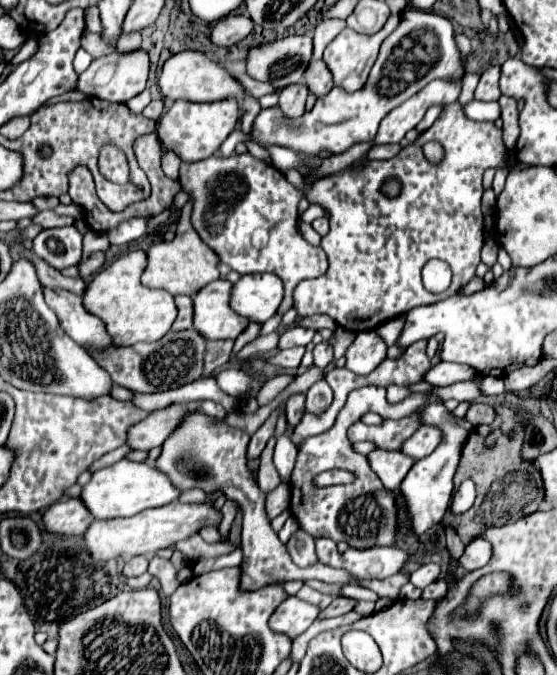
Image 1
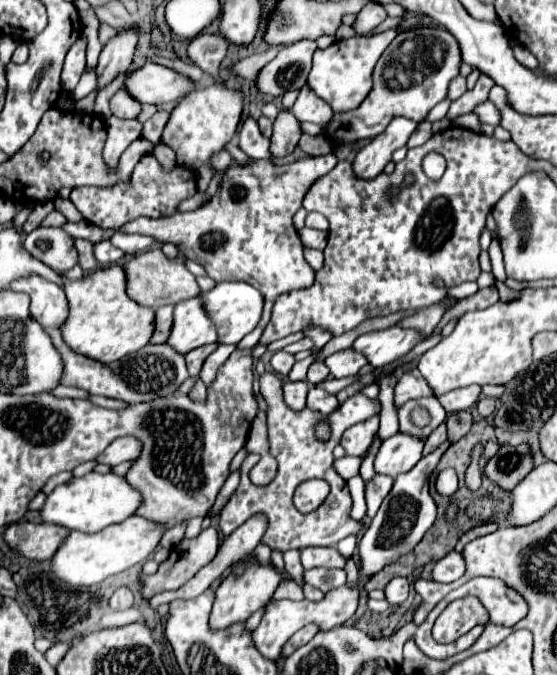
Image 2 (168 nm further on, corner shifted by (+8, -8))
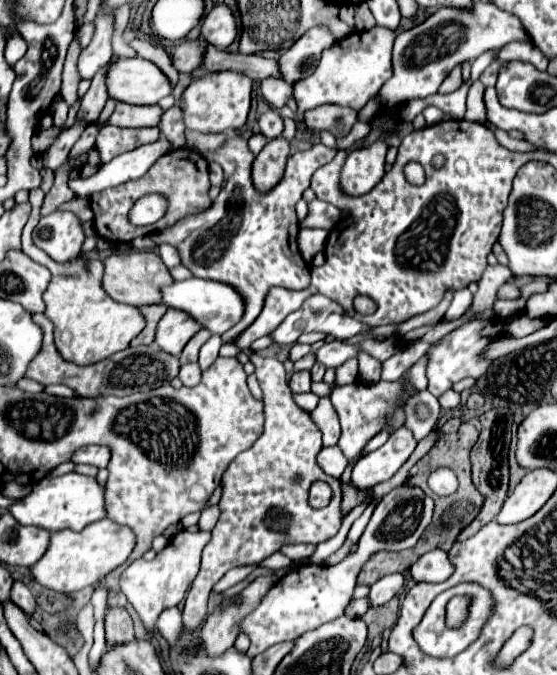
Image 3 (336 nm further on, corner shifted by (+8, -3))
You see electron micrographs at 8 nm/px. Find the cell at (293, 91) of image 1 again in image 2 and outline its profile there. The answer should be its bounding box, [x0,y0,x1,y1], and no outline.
[269,110,301,158]

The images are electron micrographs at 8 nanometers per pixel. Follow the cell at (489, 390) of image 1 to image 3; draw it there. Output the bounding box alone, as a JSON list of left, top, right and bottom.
[439,389,461,409]

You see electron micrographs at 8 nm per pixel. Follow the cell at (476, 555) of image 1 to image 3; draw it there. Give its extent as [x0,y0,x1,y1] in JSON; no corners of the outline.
[411,549,455,583]

